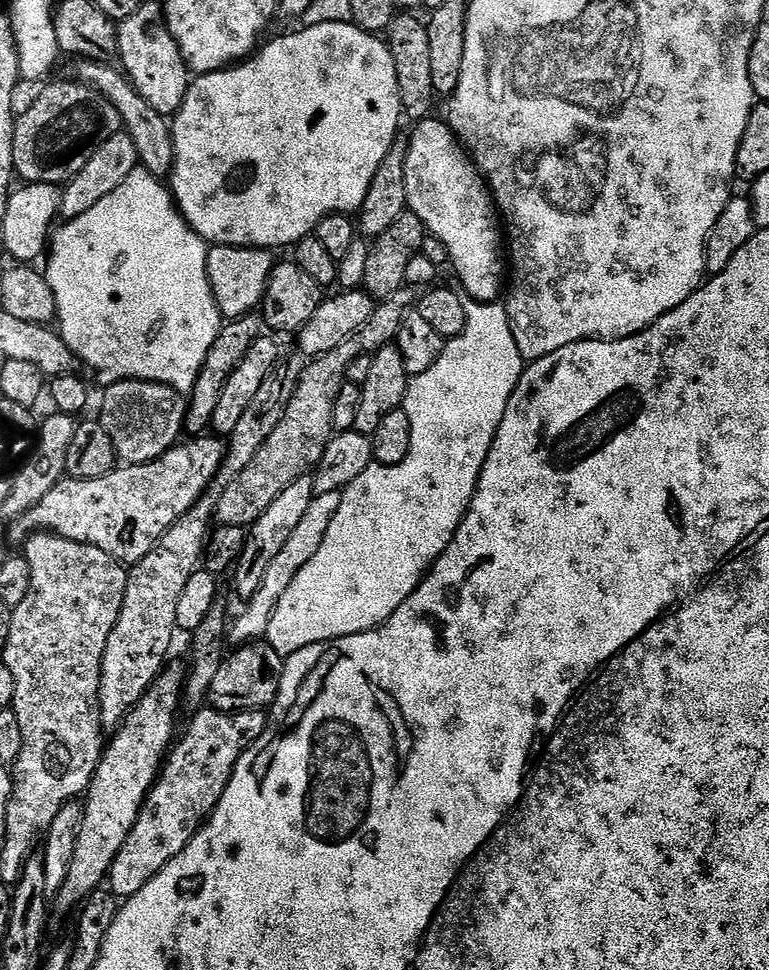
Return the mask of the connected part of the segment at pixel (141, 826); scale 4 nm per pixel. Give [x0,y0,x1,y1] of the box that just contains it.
[107,706,269,898]

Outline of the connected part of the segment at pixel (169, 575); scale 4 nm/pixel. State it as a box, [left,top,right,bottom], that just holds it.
[100,355,306,729]

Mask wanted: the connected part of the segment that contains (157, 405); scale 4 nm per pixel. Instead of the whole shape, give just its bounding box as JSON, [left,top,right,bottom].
[98,380,188,465]

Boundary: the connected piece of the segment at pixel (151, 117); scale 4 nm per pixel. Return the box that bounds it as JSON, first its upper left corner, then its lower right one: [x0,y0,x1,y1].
[76,60,176,177]

